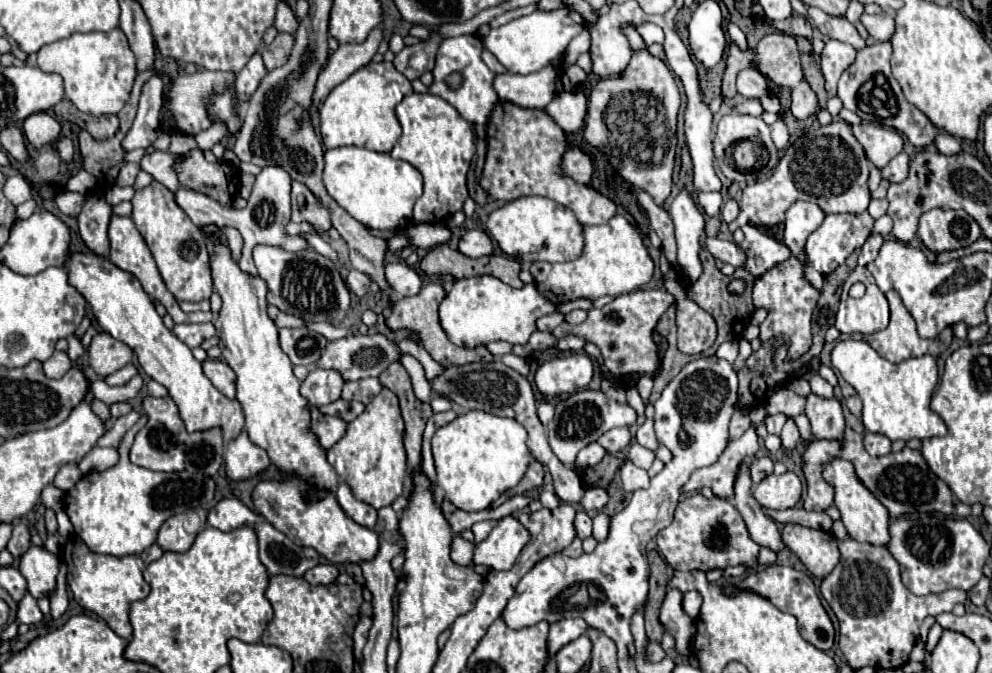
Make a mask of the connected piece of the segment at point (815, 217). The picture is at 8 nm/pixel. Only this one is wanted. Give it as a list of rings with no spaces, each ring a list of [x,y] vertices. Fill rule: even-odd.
[[[796,201],[788,213],[786,213],[786,229],[784,229],[784,245],[792,251],[796,259],[806,263],[806,239],[812,231],[816,231],[826,213],[816,205],[816,203],[806,203],[806,201]]]

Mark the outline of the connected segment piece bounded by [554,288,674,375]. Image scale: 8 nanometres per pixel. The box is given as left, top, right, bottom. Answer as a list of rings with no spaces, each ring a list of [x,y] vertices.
[[[638,289],[632,291],[632,293],[626,293],[626,295],[620,295],[616,297],[612,303],[604,305],[602,309],[590,309],[588,311],[588,317],[584,323],[580,325],[568,325],[568,323],[562,323],[554,329],[554,335],[560,339],[560,337],[566,337],[568,333],[570,335],[578,335],[590,343],[594,343],[600,351],[602,351],[602,357],[604,357],[604,365],[610,369],[612,375],[630,375],[630,373],[654,373],[660,365],[660,357],[658,357],[658,345],[652,341],[652,331],[658,323],[658,319],[662,317],[662,313],[674,303],[674,297],[666,291],[666,289]]]

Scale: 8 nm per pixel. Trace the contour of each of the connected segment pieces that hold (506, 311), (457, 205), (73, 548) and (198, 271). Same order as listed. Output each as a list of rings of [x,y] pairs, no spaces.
[[[482,275],[454,281],[452,291],[440,303],[438,313],[440,325],[452,343],[462,347],[478,347],[488,345],[490,341],[526,343],[536,331],[536,319],[552,313],[554,309],[556,305],[548,303],[548,299],[536,291],[536,285],[514,289],[492,275]]]
[[[412,93],[396,105],[396,117],[402,125],[402,137],[392,149],[394,159],[408,161],[424,177],[424,195],[416,201],[416,223],[438,223],[462,209],[468,189],[466,173],[474,157],[474,133],[462,115],[444,99],[430,93]]]
[[[74,537],[66,543],[62,559],[68,563],[68,585],[74,593],[76,603],[102,617],[114,633],[128,639],[132,635],[132,625],[128,619],[130,603],[144,599],[150,593],[150,585],[143,577],[146,563],[138,555],[112,557],[112,555],[92,553],[88,551],[88,547],[80,537]]]
[[[152,181],[148,187],[134,193],[132,205],[134,205],[132,219],[138,231],[142,233],[168,291],[176,297],[176,301],[182,303],[182,301],[210,299],[212,277],[210,277],[206,237],[200,231],[200,227],[196,227],[188,219],[188,215],[184,215],[184,209],[178,207],[178,203],[174,201],[174,193],[170,193],[162,183]]]

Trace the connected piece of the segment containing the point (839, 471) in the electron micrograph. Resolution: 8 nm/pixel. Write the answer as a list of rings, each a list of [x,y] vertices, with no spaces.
[[[834,457],[830,463],[824,465],[822,477],[834,489],[834,505],[840,511],[840,519],[842,519],[848,535],[854,537],[856,541],[866,541],[866,543],[884,547],[890,539],[890,535],[888,535],[888,509],[864,487],[864,483],[860,483],[860,479],[856,477],[854,465],[850,461]]]

